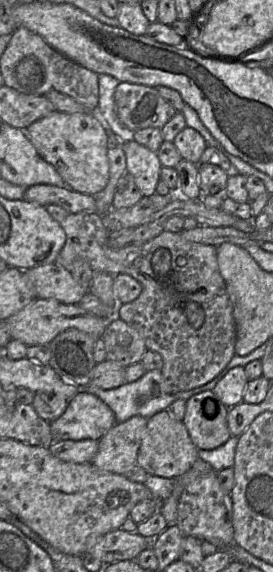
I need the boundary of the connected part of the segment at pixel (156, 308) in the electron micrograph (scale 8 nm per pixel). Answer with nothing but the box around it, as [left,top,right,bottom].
[45,205,236,394]

